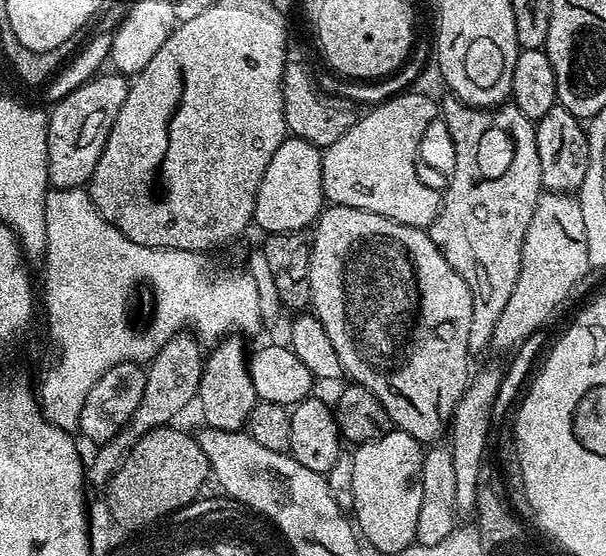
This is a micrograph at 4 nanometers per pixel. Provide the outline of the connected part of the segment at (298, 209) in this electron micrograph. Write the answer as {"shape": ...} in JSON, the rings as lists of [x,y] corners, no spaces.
{"shape":[[[290,135],[281,143],[279,150],[275,150],[263,174],[263,182],[259,182],[253,211],[253,224],[261,227],[262,233],[299,232],[308,229],[321,215],[326,203],[321,185],[321,153],[322,149],[295,135]]]}

